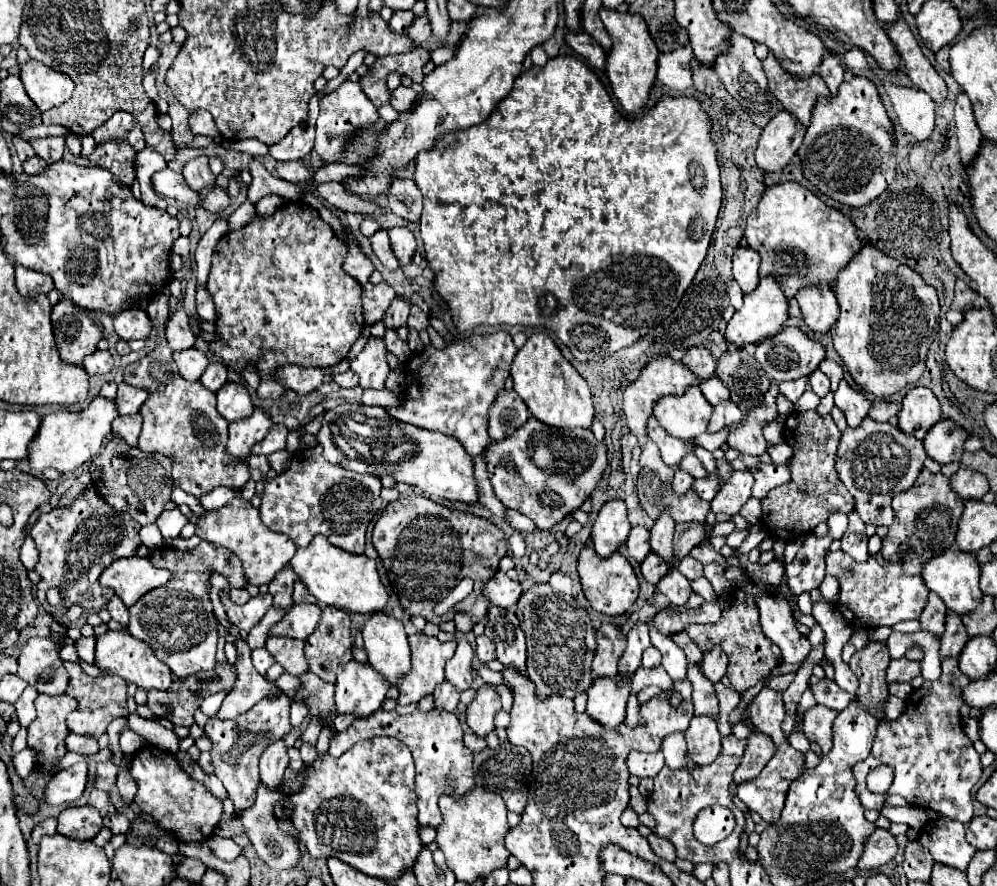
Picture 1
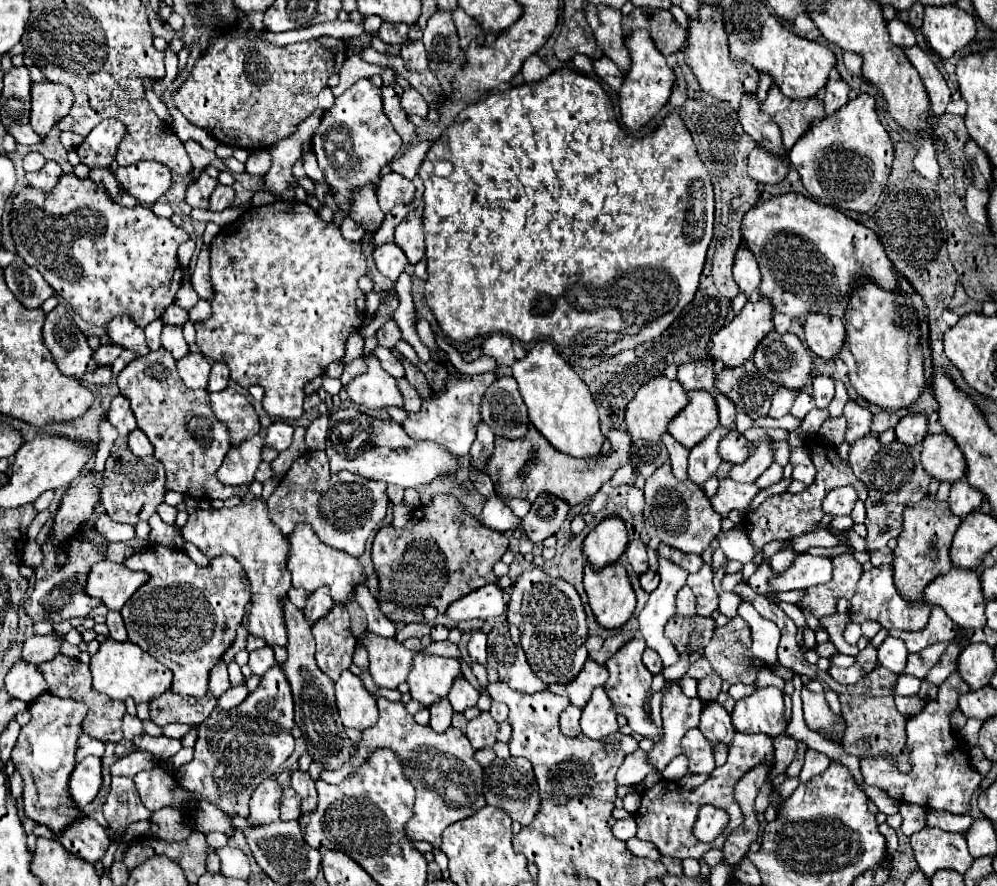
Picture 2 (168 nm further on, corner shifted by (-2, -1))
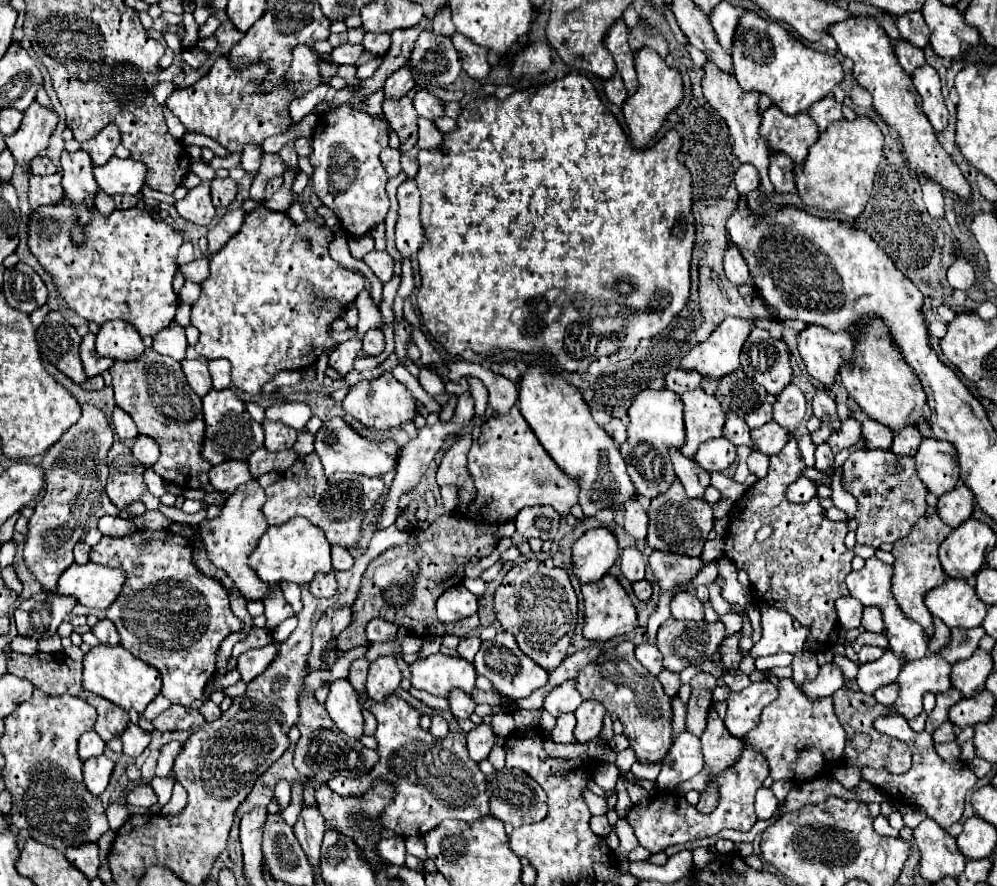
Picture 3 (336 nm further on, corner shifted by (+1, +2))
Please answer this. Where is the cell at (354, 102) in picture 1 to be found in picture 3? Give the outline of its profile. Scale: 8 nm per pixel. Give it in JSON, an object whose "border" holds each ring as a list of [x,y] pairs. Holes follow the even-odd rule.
{"border":[[[338,66],[338,76],[346,80],[346,90],[350,90],[350,98],[338,108],[332,108],[320,116],[320,122],[312,136],[312,184],[318,198],[340,218],[342,226],[352,236],[362,236],[370,232],[376,224],[384,222],[390,208],[386,192],[390,176],[384,172],[384,166],[380,162],[380,152],[388,148],[390,126],[384,118],[374,118],[362,108],[368,96],[360,94],[362,80],[356,76],[356,66]]]}

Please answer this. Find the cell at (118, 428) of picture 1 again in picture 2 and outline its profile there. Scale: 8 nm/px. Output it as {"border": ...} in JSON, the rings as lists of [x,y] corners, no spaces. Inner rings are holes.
{"border":[[[135,431],[129,435],[129,449],[137,455],[137,457],[145,457],[145,455],[153,455],[153,447],[151,441],[145,437],[143,431]]]}

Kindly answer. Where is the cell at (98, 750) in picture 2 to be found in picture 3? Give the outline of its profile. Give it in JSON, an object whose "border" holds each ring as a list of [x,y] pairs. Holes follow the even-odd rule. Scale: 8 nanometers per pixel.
{"border":[[[84,732],[78,740],[78,754],[80,754],[80,760],[86,760],[86,758],[92,758],[92,756],[100,756],[104,752],[104,740],[96,734],[96,732]]]}

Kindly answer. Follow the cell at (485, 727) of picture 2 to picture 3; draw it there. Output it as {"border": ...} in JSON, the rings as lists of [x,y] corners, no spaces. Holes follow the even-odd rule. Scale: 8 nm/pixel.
{"border":[[[478,724],[468,732],[468,754],[474,762],[480,762],[488,758],[488,752],[492,750],[496,742],[496,736],[492,732],[490,724]]]}

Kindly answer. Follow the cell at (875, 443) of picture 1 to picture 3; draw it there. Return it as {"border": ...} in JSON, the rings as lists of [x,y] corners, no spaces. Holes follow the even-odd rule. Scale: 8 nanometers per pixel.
{"border":[[[856,450],[844,462],[846,488],[860,500],[860,508],[856,512],[858,530],[856,540],[858,544],[866,544],[878,548],[884,542],[896,542],[904,538],[912,524],[920,516],[926,514],[926,488],[916,474],[914,458],[912,456],[896,456],[892,450]]]}

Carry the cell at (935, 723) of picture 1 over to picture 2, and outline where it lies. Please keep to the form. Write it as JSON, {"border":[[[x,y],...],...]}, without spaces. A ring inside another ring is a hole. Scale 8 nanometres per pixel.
{"border":[[[955,671],[947,681],[941,683],[937,699],[927,703],[919,715],[907,719],[907,747],[913,761],[913,771],[909,775],[901,775],[893,765],[889,765],[889,773],[885,775],[863,775],[865,783],[883,789],[889,797],[901,803],[915,803],[925,809],[941,809],[959,815],[969,813],[969,801],[981,783],[981,775],[971,769],[967,745],[963,747],[961,741],[955,739],[949,723],[951,713],[957,709],[959,695],[967,691],[969,685]]]}

